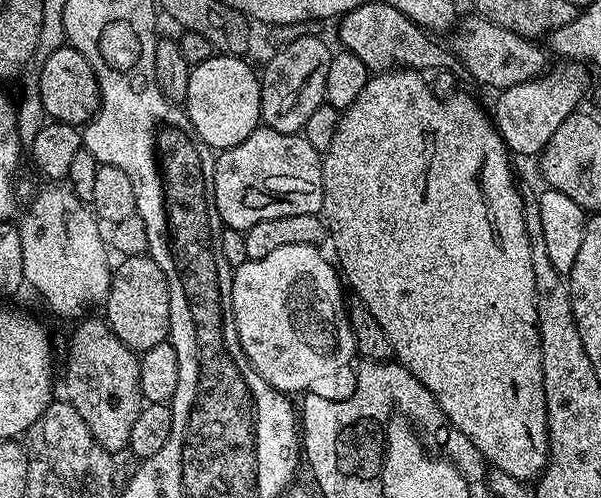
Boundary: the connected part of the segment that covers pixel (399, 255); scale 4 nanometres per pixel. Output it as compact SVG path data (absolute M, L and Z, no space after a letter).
M391 70L370 76L361 89L361 97L353 101L339 116L337 133L329 149L322 152L323 161L323 209L325 231L329 243L335 246L334 258L346 286L355 290L354 298L364 303L377 317L381 329L389 336L395 350L394 358L402 363L441 405L445 417L483 455L494 470L509 473L524 481L538 480L547 467L549 444L547 441L547 406L545 405L545 381L543 380L543 346L539 336L537 305L535 304L535 278L531 256L531 234L525 229L523 195L515 184L511 172L512 156L499 136L492 116L487 115L467 95L455 95L448 103L442 103L431 92L418 70Z

